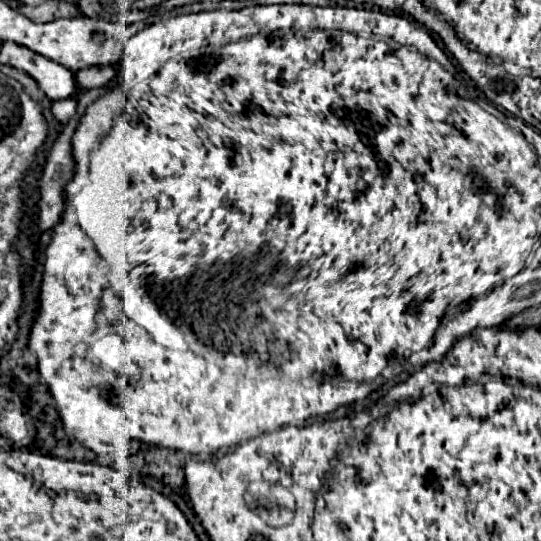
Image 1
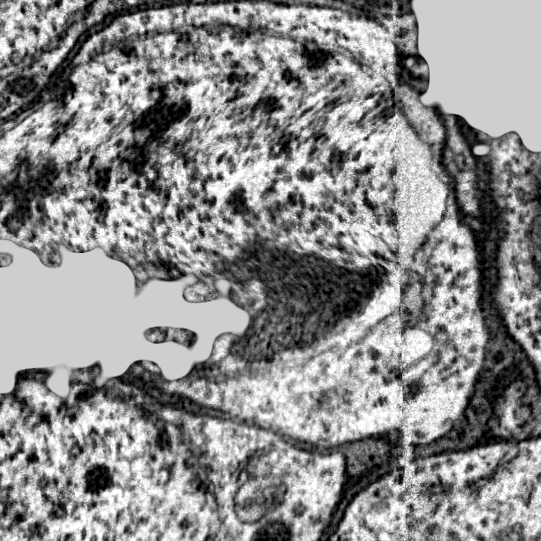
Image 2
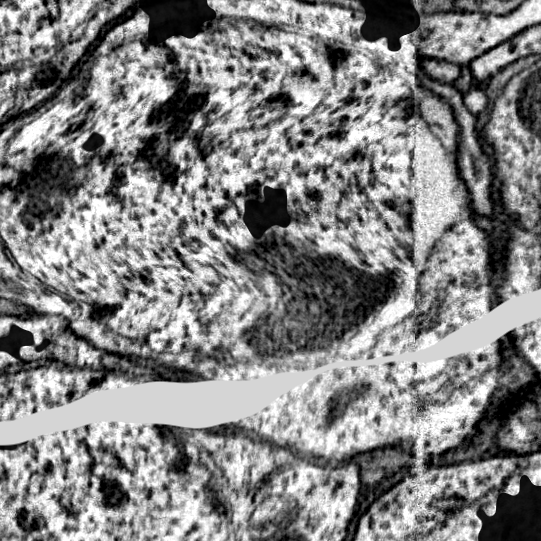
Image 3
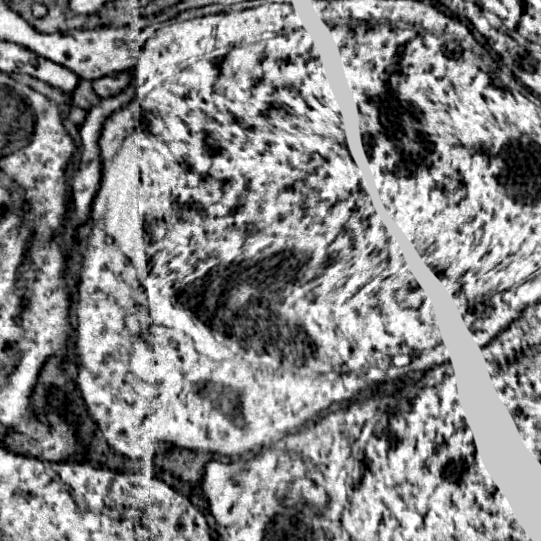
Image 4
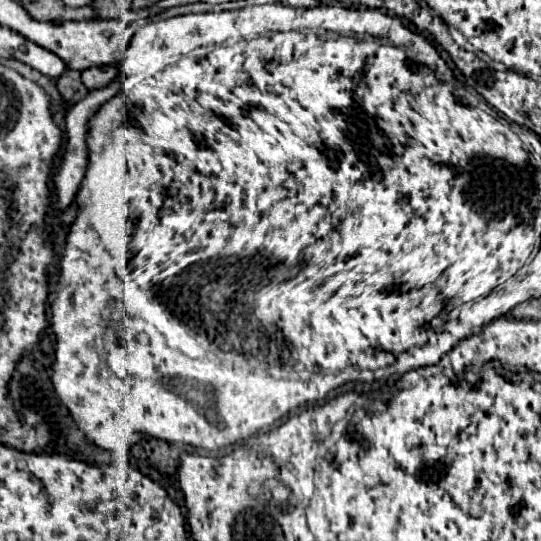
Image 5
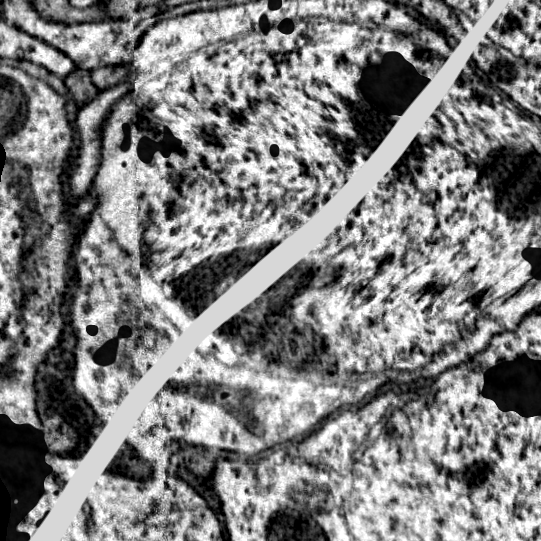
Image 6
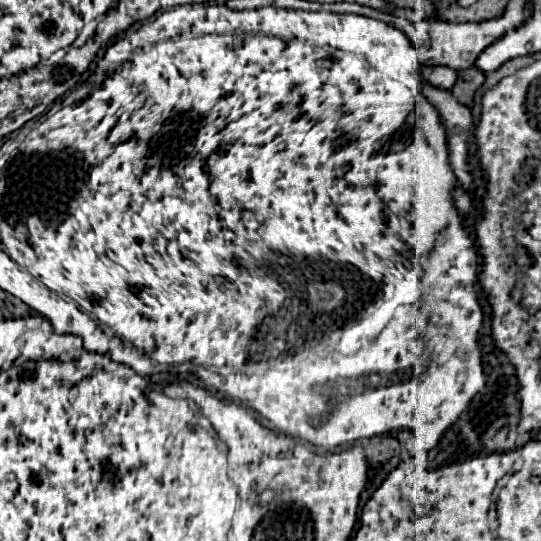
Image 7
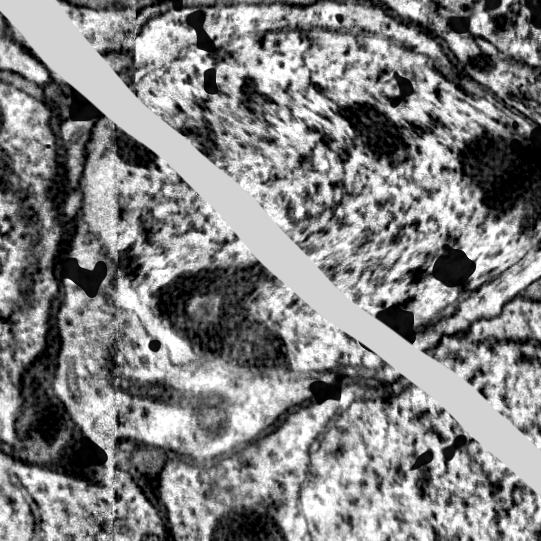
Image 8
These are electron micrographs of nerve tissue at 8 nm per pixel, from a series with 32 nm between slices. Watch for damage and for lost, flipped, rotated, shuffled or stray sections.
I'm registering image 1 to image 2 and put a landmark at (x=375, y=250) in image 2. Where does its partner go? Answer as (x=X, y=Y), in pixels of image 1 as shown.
(x=148, y=257)

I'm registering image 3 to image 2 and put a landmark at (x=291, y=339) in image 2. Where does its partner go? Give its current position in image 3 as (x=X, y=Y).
(x=306, y=342)

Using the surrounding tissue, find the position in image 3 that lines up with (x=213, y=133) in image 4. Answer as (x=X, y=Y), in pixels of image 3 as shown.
(x=338, y=121)

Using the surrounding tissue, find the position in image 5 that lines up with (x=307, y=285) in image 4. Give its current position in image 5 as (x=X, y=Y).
(x=283, y=286)

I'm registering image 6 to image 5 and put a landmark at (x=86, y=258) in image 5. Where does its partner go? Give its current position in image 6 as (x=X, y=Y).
(x=99, y=256)

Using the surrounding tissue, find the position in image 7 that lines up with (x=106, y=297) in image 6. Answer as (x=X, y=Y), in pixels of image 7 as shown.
(x=450, y=299)

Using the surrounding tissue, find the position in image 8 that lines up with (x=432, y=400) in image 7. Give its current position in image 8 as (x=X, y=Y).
(x=99, y=410)

